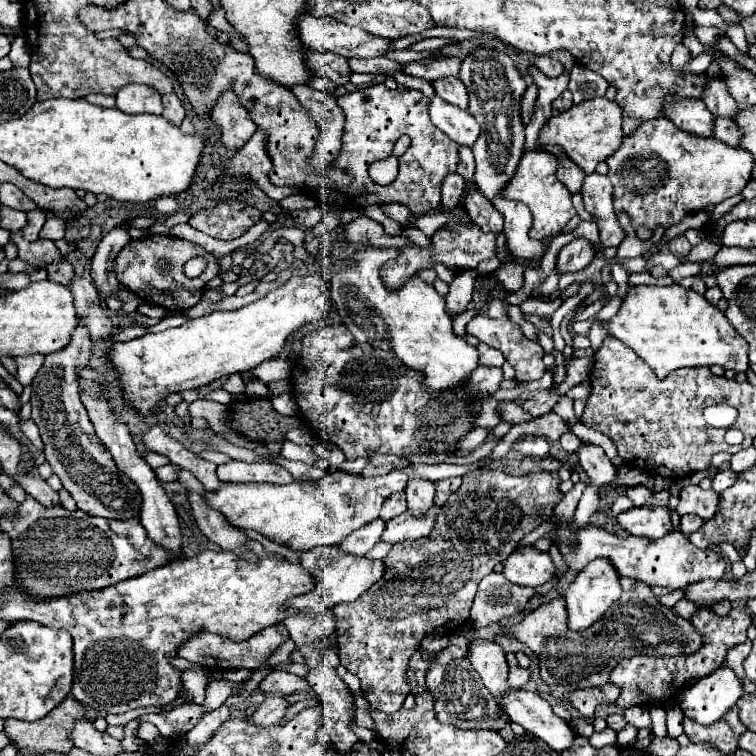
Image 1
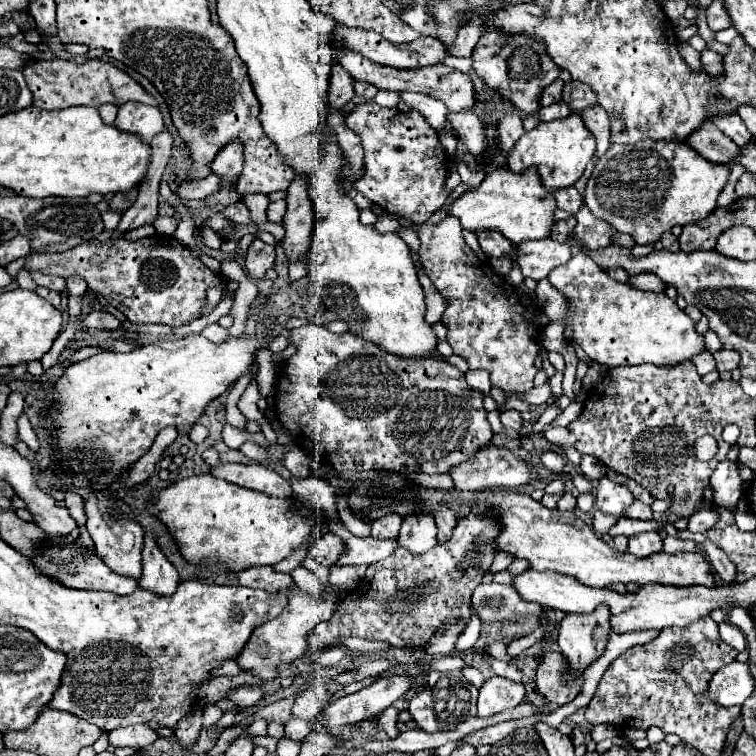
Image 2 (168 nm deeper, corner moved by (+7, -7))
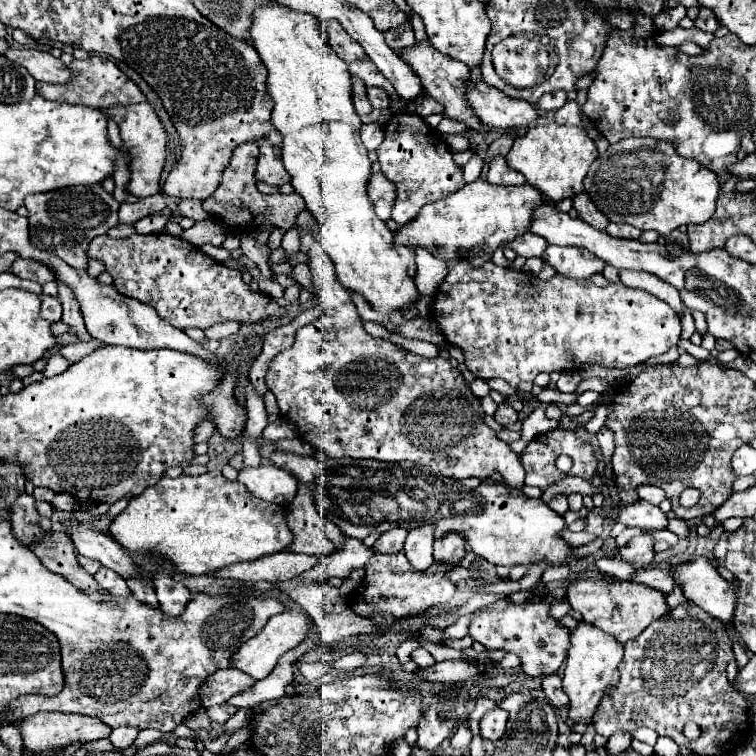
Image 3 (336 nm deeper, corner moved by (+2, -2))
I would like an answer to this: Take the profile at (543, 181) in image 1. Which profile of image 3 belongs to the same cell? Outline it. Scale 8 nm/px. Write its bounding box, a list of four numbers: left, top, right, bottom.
[395,178,543,266]

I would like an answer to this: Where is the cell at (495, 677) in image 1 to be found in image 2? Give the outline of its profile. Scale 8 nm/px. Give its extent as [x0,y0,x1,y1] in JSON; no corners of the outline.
[478,677,524,717]

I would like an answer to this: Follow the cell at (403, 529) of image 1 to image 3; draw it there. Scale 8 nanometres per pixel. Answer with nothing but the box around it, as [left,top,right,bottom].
[301,536,373,582]

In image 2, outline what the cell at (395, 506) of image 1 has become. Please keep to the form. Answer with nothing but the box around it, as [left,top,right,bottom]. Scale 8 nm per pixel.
[372,515,402,539]

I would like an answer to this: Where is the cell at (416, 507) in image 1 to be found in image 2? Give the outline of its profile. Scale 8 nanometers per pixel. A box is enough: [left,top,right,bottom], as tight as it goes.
[398,515,438,555]

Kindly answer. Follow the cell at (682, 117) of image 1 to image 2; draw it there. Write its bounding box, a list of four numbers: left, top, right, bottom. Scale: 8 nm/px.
[688,123,740,165]

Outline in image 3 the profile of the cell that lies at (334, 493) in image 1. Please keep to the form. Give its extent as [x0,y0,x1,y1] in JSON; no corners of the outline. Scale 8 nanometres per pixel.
[109,468,293,574]

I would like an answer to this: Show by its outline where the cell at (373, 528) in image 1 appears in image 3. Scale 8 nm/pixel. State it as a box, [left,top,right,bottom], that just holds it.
[287,482,335,556]

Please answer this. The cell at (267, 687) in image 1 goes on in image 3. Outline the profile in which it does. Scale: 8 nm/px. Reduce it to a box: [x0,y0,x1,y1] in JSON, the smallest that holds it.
[203,668,255,706]

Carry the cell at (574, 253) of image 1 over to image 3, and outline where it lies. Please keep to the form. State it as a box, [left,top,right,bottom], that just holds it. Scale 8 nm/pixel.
[605,224,641,238]

